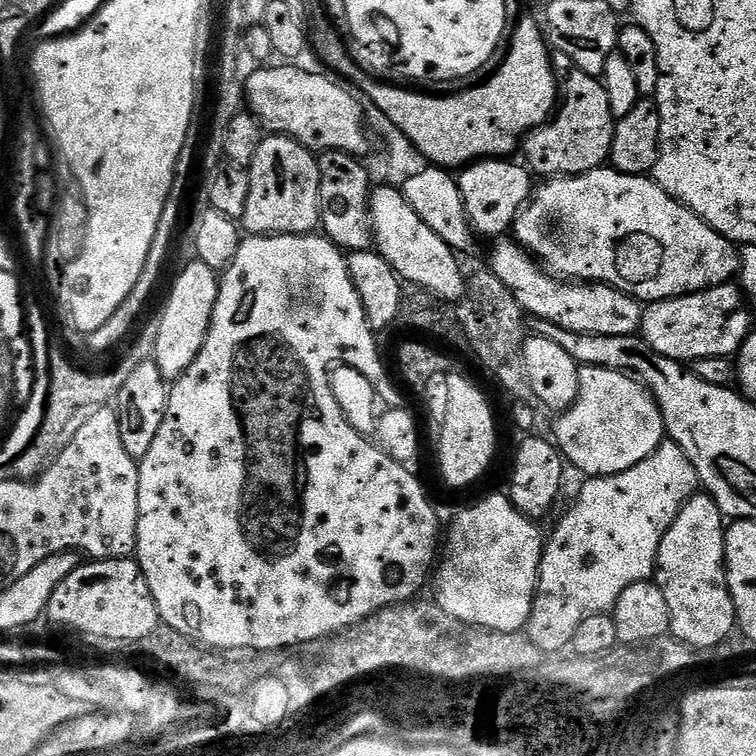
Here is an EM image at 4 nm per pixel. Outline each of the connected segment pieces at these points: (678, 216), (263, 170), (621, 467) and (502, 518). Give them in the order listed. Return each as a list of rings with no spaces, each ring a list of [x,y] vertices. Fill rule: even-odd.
[[[611,166],[595,168],[589,172],[583,172],[577,176],[554,176],[543,181],[544,184],[533,191],[527,205],[516,214],[514,225],[514,239],[517,244],[526,249],[551,275],[563,278],[568,282],[595,282],[607,284],[617,288],[619,292],[625,292],[627,296],[634,296],[641,302],[653,300],[669,300],[675,296],[690,296],[693,292],[705,292],[707,288],[717,288],[720,284],[726,284],[737,279],[742,268],[742,256],[738,253],[737,245],[728,237],[718,234],[698,214],[694,214],[686,205],[674,199],[669,192],[662,190],[656,181],[648,176],[627,176],[616,171]]]
[[[269,135],[258,146],[254,162],[248,168],[250,198],[246,198],[246,214],[242,221],[245,233],[253,236],[306,236],[320,228],[320,166],[317,157],[304,145],[289,136]]]
[[[581,367],[578,398],[554,420],[554,443],[560,449],[561,456],[569,465],[584,471],[588,478],[622,474],[630,470],[630,466],[638,466],[638,462],[650,458],[650,454],[654,454],[654,450],[658,450],[665,440],[664,419],[656,399],[629,373],[609,368]]]
[[[504,494],[488,496],[478,501],[473,508],[458,513],[456,521],[446,530],[446,548],[444,550],[443,547],[443,556],[434,572],[434,602],[458,622],[472,624],[475,628],[489,628],[495,632],[520,632],[527,629],[536,597],[536,579],[540,576],[540,565],[536,562],[542,558],[546,543],[545,533],[540,533],[536,524],[539,523],[533,517],[521,514]]]

